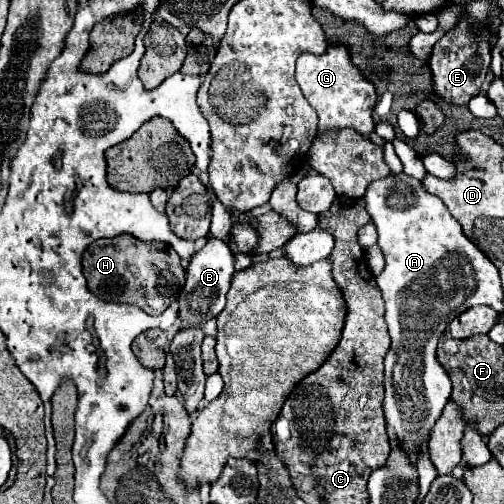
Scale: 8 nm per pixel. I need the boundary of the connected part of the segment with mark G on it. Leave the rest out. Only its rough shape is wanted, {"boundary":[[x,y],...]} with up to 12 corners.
{"boundary":[[346,45],[302,53],[296,81],[320,129],[374,131],[374,85]]}

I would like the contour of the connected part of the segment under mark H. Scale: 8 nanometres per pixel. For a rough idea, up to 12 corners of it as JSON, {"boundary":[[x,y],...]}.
{"boundary":[[130,235],[82,255],[88,289],[136,303],[138,289],[176,301],[186,281],[164,243]]}

